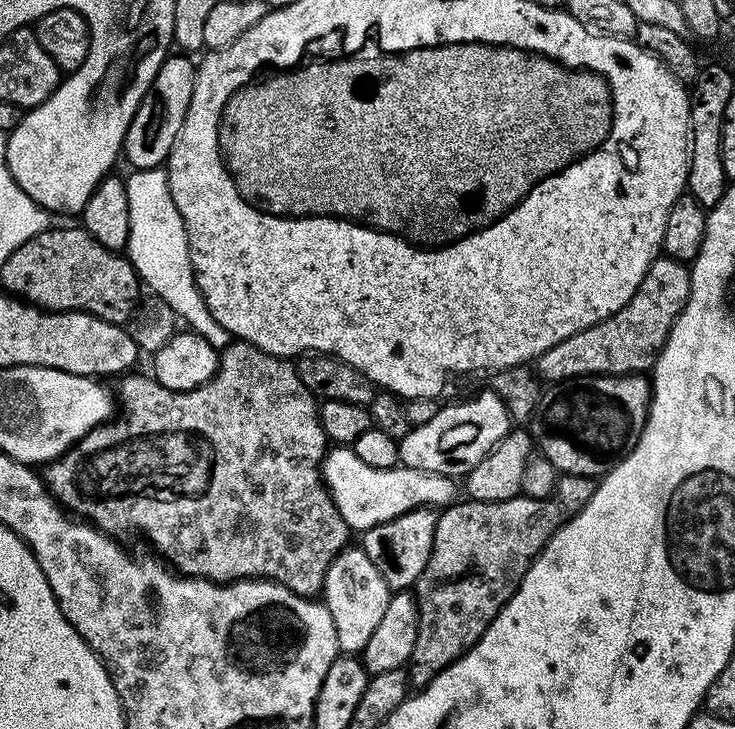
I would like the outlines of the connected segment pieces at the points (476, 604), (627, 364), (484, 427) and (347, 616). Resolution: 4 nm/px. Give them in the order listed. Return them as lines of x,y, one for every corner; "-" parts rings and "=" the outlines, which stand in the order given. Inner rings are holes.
565,476
559,477
554,495
546,500
537,500
535,495
521,494
503,500
502,502
482,502
471,498
465,499
465,504
461,502
453,502
443,509
436,517
436,529
434,530
434,546
430,558
426,562
426,570
422,570
422,574
416,579
414,585
414,595
416,605
418,606
418,638
414,642
414,650
410,661
410,680
417,689
424,688
432,679
435,678
443,668
449,668
452,663
460,656
465,656
474,645
482,638
482,634
486,634
488,627
494,622
494,618
506,605
510,602
512,595
518,590
518,586
524,580
525,574
528,572
529,566
533,560
540,555
540,551
547,546
548,539
563,526
565,520
572,519
578,515
586,506
586,502
590,502
590,498
596,492
597,481
590,476
=
661,255
646,270
638,290
610,318
558,342
538,357
538,372
545,381
559,382
574,376
627,376
644,374
655,365
668,331
686,306
692,289
692,274
683,260
=
485,390
473,400
464,400
461,404
448,404
437,407
433,416
425,424
413,426
399,440
400,464
406,468
417,468
423,472
437,472
453,478
463,477
490,449
510,431
508,407
500,395
=
349,546
336,555
324,579
322,602
330,610
330,618
334,618
341,653
363,653
366,642
370,642
374,629
378,627
378,622
382,622
382,614
386,614
386,606
392,594
393,589
388,587
386,578
378,574
378,566
374,566
374,562
366,558
363,547

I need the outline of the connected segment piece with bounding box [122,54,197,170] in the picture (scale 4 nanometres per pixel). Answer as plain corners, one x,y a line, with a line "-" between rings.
169,54
164,59
154,82
130,122
122,156
125,161
128,159
133,164
133,169
159,168
172,154
172,147
182,130
182,122
186,118
186,110
194,94
197,65
191,64
187,59
191,60
184,54

